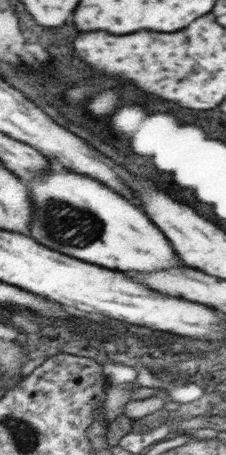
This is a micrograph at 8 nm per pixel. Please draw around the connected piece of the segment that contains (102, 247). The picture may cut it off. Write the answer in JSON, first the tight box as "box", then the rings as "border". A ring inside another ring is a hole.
{"box":[28,173,184,273],"border":[[[48,173],[32,179],[28,189],[36,211],[36,219],[30,223],[30,235],[36,243],[52,247],[52,251],[60,251],[100,267],[112,267],[116,271],[154,273],[184,265],[172,251],[166,237],[140,209],[132,207],[126,199],[94,179],[76,173]]]}

